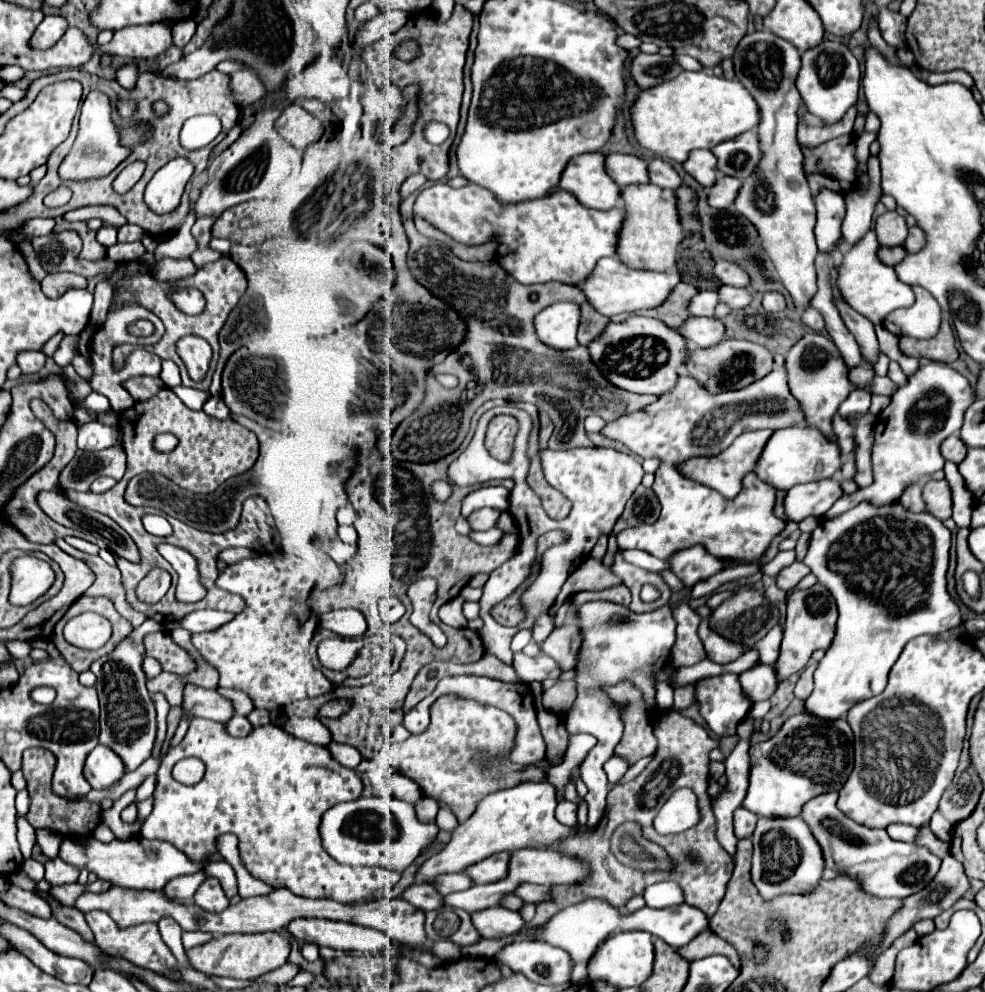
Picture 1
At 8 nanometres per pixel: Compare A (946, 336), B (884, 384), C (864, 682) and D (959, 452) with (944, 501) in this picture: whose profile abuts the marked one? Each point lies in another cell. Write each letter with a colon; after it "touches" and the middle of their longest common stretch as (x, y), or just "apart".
A: apart
B: apart
C: touches (933, 515)
D: apart

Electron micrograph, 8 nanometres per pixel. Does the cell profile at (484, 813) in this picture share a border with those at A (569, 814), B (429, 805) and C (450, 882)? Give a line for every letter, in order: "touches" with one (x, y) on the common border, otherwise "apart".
A: touches (557, 819)
B: apart
C: touches (447, 874)

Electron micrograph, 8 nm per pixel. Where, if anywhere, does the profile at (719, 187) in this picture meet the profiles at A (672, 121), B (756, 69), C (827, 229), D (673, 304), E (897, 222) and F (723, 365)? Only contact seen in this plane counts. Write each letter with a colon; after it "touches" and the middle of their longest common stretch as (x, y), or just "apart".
A: apart
B: touches (736, 194)
C: apart
D: apart
E: apart
F: apart

